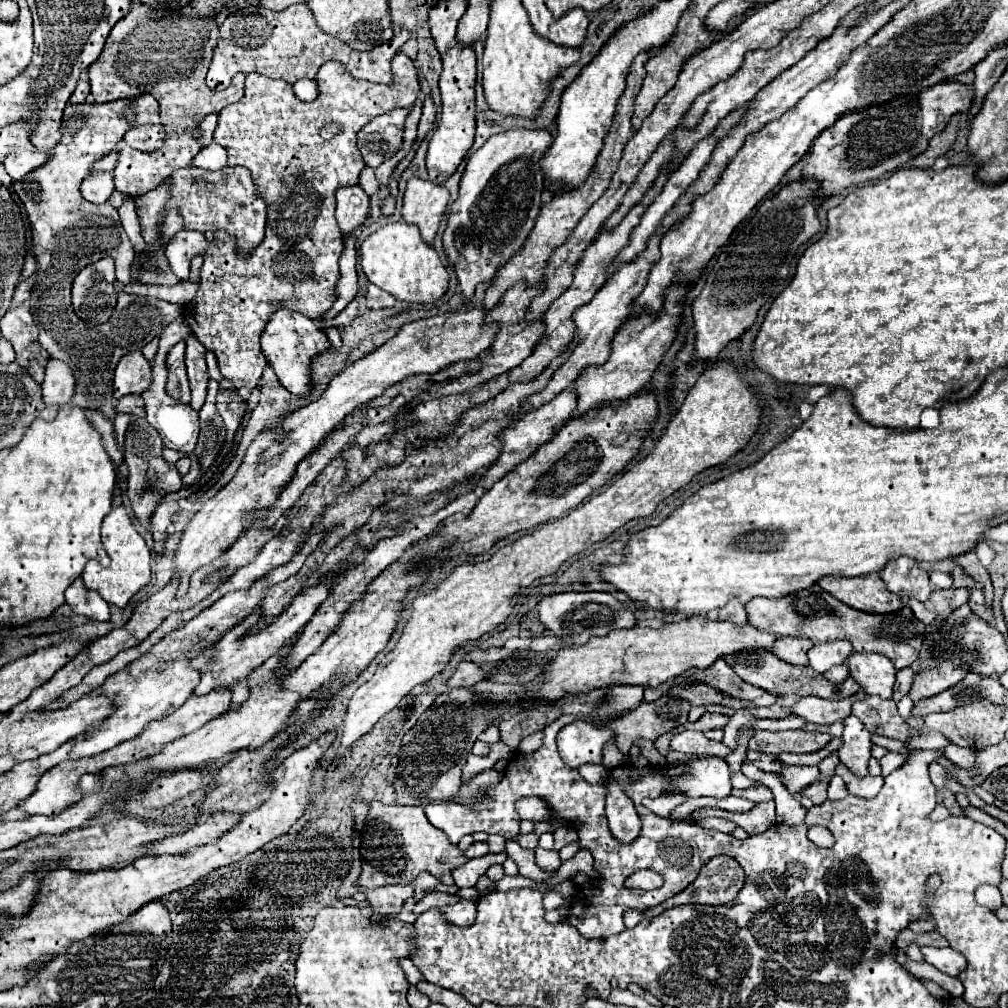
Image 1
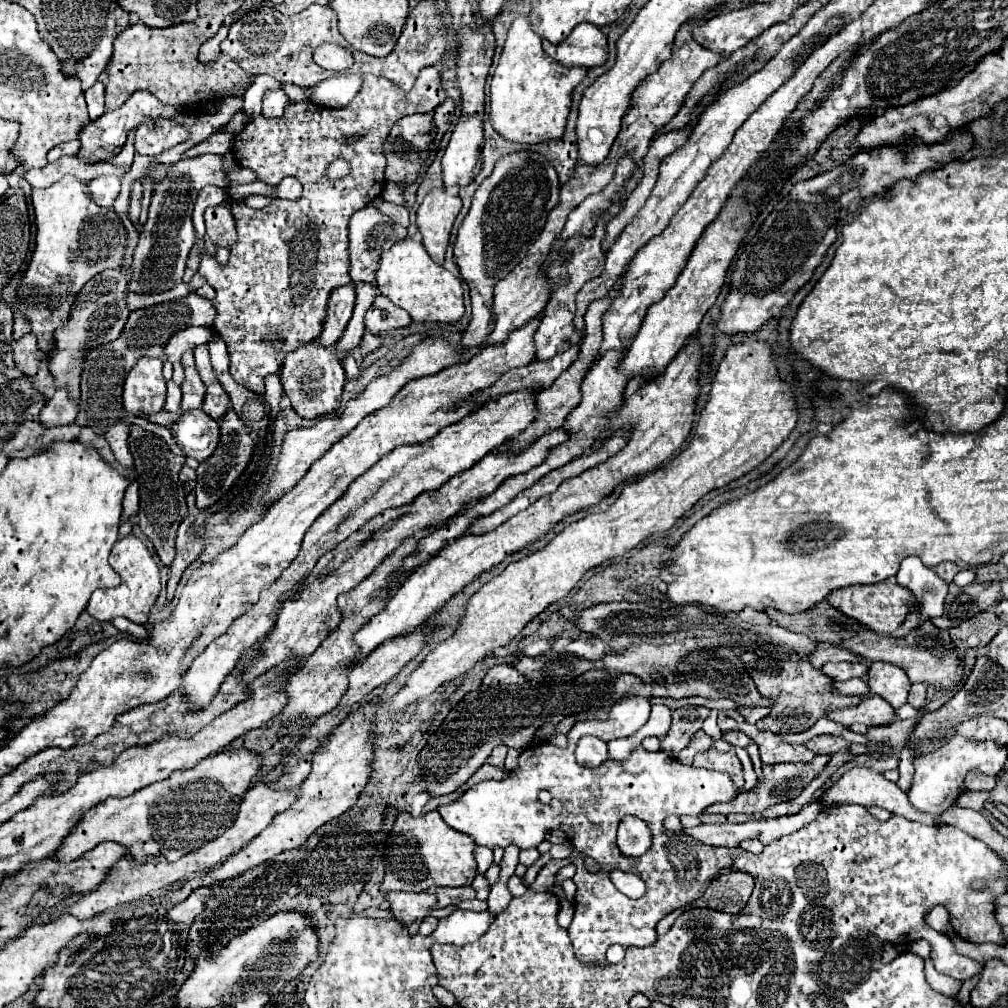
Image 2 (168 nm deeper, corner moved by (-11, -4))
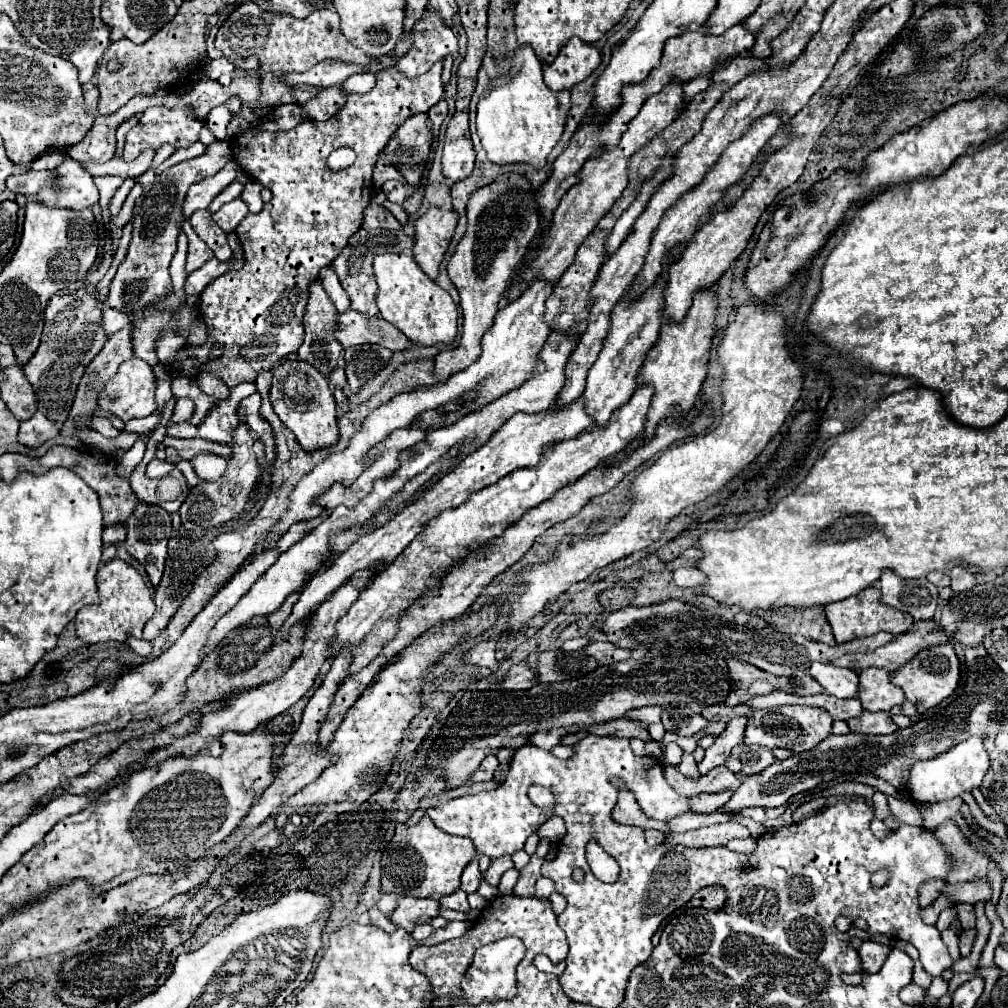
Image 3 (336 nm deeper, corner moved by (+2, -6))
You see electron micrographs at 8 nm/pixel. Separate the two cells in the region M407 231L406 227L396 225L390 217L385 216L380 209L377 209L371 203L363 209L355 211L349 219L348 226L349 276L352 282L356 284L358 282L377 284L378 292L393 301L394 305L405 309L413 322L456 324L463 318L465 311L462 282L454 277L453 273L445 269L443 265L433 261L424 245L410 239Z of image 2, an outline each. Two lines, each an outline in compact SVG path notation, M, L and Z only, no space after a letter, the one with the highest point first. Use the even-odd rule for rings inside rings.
M367 204L363 209L355 211L349 219L348 226L348 250L350 258L349 276L352 282L368 282L376 284L374 273L378 269L378 258L383 251L388 251L397 241L407 238L407 228L398 226L390 217L381 213L376 206Z
M407 237L397 241L388 251L383 251L374 277L378 292L393 301L394 305L405 309L413 322L453 325L463 318L462 282L443 265L433 261L421 242L416 243Z

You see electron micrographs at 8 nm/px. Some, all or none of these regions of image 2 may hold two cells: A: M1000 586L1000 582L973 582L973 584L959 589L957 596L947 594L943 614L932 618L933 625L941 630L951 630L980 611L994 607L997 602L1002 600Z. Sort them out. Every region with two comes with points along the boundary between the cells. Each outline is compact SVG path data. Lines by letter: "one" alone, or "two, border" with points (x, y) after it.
A: one

